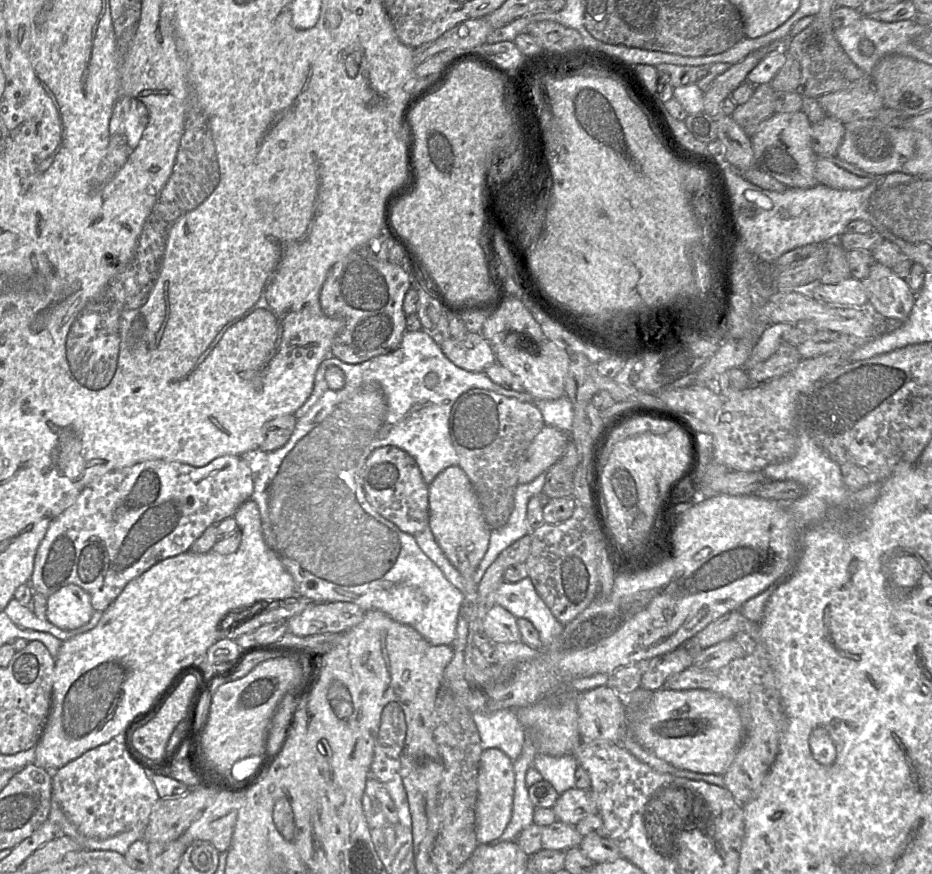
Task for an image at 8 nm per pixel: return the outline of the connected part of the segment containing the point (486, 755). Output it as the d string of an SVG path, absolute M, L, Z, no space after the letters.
M499 749L483 750L478 772L476 802L476 838L479 845L490 844L503 834L512 816L514 788L513 761Z

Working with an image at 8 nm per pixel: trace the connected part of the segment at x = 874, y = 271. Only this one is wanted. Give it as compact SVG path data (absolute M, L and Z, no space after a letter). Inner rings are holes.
M874 262L862 284L868 296L867 304L884 318L902 321L909 318L916 293L904 279L892 271L891 267Z

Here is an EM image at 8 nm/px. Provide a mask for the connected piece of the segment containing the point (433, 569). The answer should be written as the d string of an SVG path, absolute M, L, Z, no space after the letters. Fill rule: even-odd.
M424 330L405 332L400 346L389 354L374 357L360 364L348 364L329 355L320 364L314 381L313 391L308 400L293 414L297 418L295 429L289 441L281 448L268 454L265 466L255 475L255 487L252 499L257 503L262 522L263 537L267 546L277 555L281 563L292 576L298 596L312 600L314 603L350 602L358 605L364 611L379 610L395 621L408 625L420 633L433 645L451 645L456 636L457 620L465 594L465 580L460 572L450 563L444 552L436 542L430 528L411 535L401 531L393 523L382 517L367 501L361 482L361 472L371 453L383 446L394 446L412 456L423 477L429 485L435 477L450 466L458 466L459 458L452 444L449 432L449 419L452 407L456 400L471 389L486 389L509 398L530 403L542 413L546 426L556 427L571 434L574 419L573 405L570 399L563 395L556 400L541 400L525 392L506 389L493 382L485 372L469 372L452 363L442 352L441 347ZM329 366L337 366L345 374L345 385L341 390L330 390L325 379Z

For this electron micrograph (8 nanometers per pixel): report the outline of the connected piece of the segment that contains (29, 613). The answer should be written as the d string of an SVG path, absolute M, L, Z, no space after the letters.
M15 598L10 600L4 612L18 627L49 633L62 642L77 636L76 629L62 630L51 624L47 619L38 618L29 607L23 606Z

